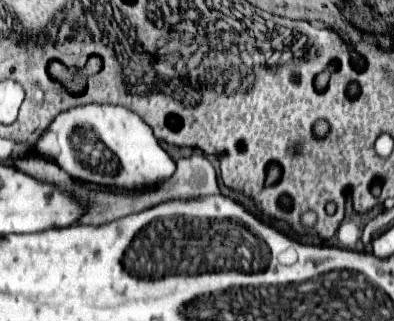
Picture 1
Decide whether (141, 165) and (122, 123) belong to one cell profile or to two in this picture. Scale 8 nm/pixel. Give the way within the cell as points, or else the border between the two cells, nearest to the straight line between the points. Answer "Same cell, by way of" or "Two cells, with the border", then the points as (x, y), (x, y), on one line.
Same cell, by way of (125, 144)

